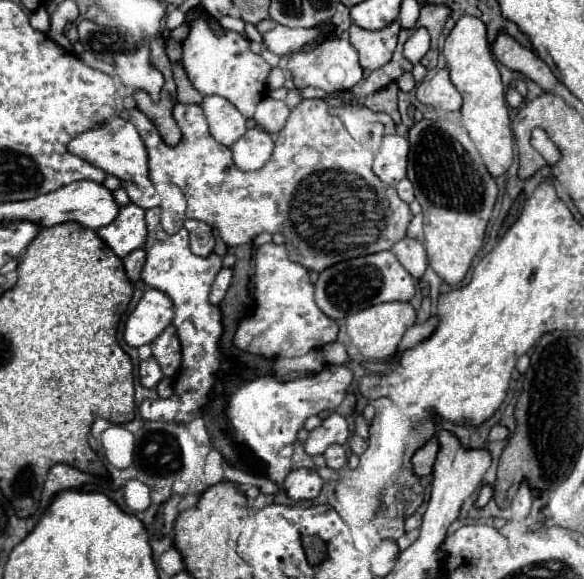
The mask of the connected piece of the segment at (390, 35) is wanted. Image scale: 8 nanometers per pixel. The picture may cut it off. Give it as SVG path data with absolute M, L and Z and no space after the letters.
M392 22L390 26L382 30L364 30L356 24L350 28L350 44L358 50L360 54L360 64L366 70L376 70L390 62L392 52L398 42L398 32L400 24Z

